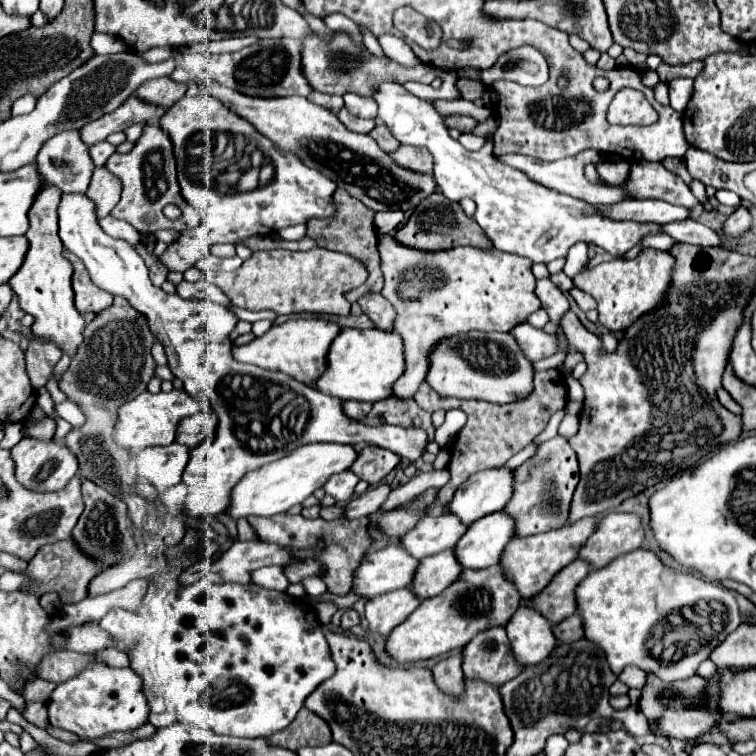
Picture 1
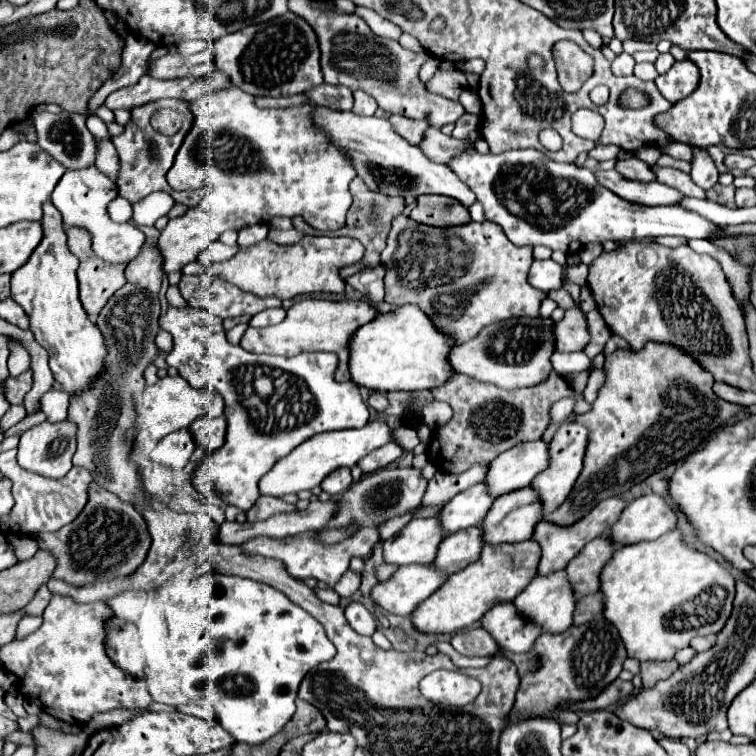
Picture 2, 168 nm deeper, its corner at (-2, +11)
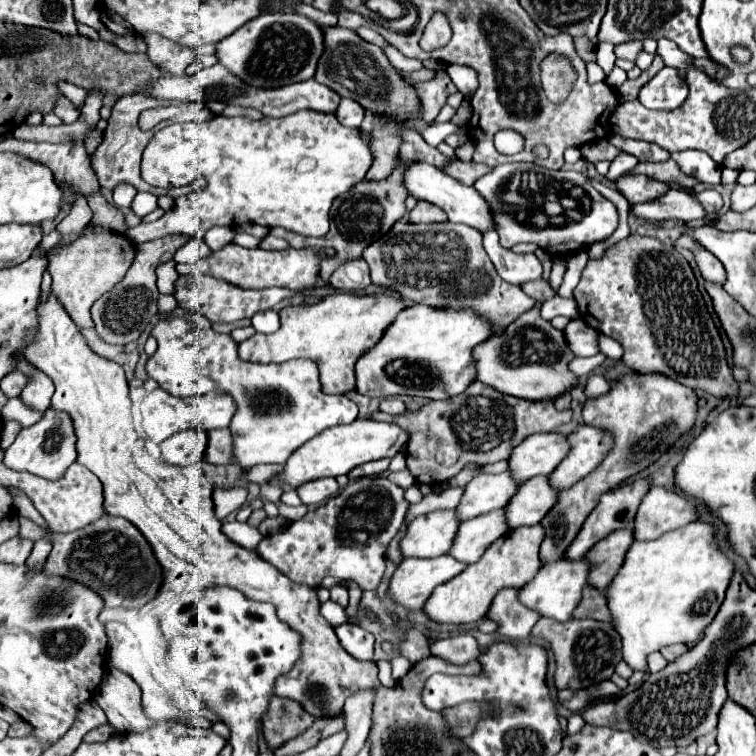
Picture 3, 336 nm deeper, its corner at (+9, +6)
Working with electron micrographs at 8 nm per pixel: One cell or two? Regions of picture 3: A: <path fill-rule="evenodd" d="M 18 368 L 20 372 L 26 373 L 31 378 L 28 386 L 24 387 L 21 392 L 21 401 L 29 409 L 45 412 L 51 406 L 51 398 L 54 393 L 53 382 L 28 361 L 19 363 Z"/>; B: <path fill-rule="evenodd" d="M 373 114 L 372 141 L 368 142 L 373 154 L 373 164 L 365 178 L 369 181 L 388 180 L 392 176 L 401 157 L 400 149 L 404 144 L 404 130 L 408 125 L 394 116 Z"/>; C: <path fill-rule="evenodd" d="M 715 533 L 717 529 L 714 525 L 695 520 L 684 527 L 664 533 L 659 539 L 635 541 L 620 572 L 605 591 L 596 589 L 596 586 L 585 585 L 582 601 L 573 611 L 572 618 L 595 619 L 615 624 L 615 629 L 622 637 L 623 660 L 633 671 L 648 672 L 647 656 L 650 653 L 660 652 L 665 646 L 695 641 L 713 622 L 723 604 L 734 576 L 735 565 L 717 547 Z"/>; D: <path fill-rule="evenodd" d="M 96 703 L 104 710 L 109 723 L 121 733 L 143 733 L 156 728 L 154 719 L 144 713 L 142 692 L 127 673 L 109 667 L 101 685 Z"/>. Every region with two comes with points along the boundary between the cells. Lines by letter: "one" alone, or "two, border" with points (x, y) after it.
A: one
B: one
C: two, border (605, 591), (608, 611), (612, 621)
D: one

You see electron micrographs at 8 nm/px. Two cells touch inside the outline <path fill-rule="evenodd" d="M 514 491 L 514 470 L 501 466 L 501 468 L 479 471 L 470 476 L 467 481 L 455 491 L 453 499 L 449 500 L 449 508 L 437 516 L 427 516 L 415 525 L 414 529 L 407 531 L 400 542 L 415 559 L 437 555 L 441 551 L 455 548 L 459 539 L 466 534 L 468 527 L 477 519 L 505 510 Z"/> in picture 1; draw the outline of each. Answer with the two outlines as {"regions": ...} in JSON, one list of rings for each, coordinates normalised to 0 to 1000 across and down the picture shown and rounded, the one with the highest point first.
{"regions":[[[[663,619],[634,623],[602,649],[593,677],[620,694],[642,681],[668,675],[680,649],[680,622]]],[[[593,675],[578,683],[565,683],[538,702],[529,717],[549,739],[578,734],[583,729],[602,725],[607,713],[616,706],[620,694]]]]}

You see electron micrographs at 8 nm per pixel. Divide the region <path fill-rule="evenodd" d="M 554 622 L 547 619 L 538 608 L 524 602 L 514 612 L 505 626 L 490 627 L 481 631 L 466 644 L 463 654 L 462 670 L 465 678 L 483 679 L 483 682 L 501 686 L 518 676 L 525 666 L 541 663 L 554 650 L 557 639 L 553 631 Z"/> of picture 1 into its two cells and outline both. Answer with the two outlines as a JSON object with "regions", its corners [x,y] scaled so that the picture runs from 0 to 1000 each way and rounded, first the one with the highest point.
{"regions":[[[[700,796],[690,798],[668,827],[681,872],[690,876],[693,882],[722,872],[738,851],[733,828],[733,823],[724,819],[712,804]]],[[[668,828],[636,835],[608,862],[612,865],[612,894],[639,898],[653,907],[673,902],[693,884],[676,862]]]]}

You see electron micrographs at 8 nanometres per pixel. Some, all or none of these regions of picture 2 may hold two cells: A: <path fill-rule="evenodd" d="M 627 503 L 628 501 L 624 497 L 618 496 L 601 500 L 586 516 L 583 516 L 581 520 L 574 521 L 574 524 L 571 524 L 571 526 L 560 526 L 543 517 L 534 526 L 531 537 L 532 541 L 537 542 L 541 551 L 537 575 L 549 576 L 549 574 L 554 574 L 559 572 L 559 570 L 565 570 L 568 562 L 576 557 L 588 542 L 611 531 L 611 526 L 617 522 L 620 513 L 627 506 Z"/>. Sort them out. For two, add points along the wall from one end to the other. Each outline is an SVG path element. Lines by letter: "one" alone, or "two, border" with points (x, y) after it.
A: one

